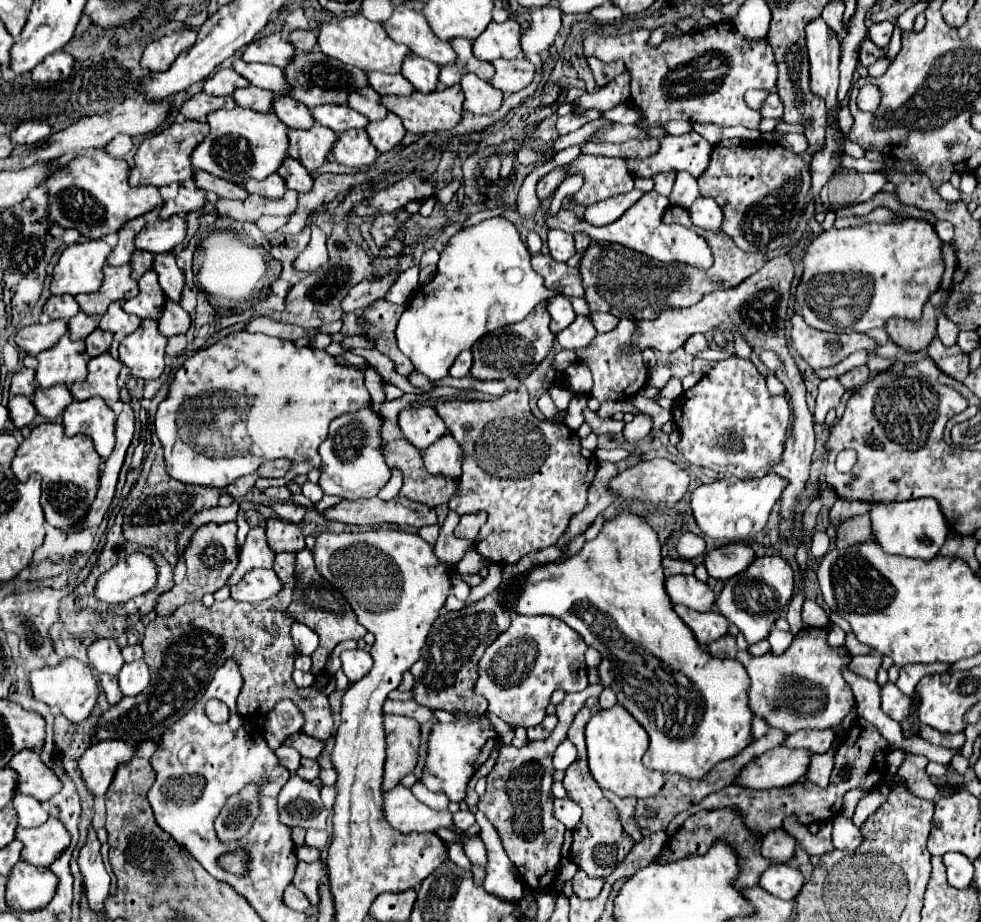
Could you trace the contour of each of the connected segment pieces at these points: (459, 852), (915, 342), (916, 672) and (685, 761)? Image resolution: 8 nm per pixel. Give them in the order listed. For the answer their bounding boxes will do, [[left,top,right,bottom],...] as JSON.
[[447,843,471,871],[887,303,937,353],[897,663,949,697],[505,513,753,779]]

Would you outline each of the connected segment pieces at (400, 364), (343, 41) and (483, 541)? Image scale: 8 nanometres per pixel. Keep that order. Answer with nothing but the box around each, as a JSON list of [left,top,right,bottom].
[[341,299,415,377],[319,15,411,73],[437,385,597,565]]

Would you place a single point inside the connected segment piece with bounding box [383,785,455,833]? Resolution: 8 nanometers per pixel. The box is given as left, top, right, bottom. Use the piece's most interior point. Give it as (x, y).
(403, 810)

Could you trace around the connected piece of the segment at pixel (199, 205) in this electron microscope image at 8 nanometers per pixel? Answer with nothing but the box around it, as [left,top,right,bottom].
[159,185,207,219]

